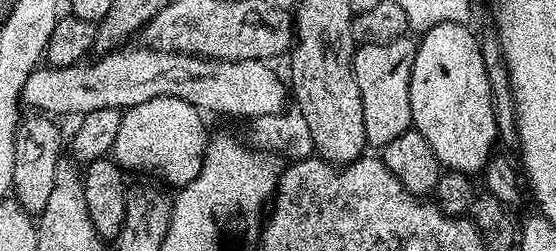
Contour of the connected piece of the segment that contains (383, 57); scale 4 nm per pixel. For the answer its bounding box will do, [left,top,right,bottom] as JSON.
[353,34,417,150]

